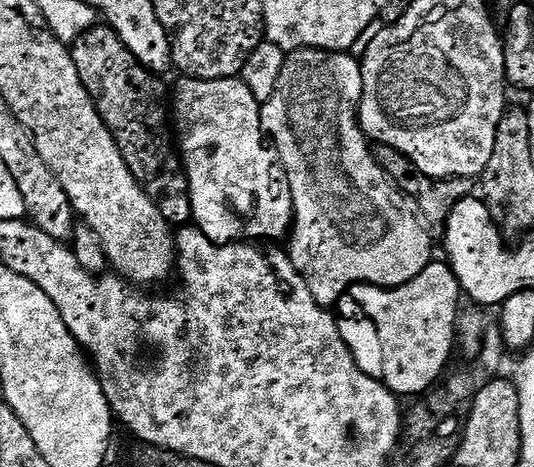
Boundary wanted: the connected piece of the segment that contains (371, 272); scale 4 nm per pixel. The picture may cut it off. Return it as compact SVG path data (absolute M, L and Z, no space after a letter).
M303 48L297 52L285 55L282 75L278 78L278 86L274 94L262 105L260 110L260 125L270 137L274 145L274 151L280 161L280 165L286 170L290 190L292 191L293 222L290 229L290 239L287 241L286 255L296 267L296 272L302 274L306 286L310 286L310 294L329 310L335 309L348 290L355 284L373 284L379 288L397 288L422 274L428 264L433 263L432 236L433 233L426 227L423 219L418 215L417 209L411 200L400 191L386 173L382 166L378 166L370 141L360 129L360 99L362 98L362 70L360 60L346 52L327 52L317 48Z

